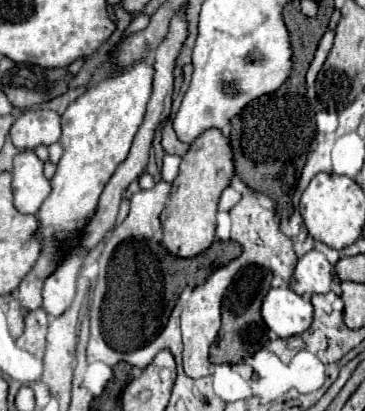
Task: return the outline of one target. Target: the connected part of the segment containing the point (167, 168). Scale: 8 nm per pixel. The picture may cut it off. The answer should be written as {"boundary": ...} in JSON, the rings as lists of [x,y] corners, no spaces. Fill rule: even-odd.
{"boundary":[[[166,154],[164,156],[164,164],[162,164],[162,180],[164,182],[172,182],[178,174],[178,166],[180,166],[180,156],[174,154]]]}

